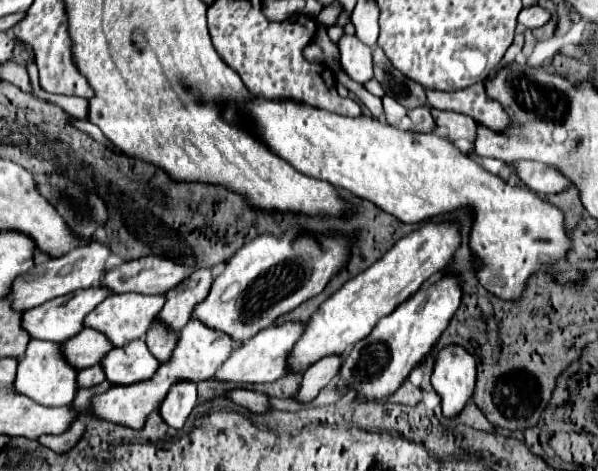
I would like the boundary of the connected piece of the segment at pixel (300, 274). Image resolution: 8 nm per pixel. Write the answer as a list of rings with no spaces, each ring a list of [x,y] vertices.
[[[259,235],[231,257],[221,275],[213,281],[211,293],[195,305],[193,317],[209,329],[229,335],[235,343],[243,343],[275,323],[277,317],[319,295],[329,283],[329,277],[347,261],[349,247],[351,239],[345,237],[325,237],[323,243],[319,243],[309,235],[301,235],[293,241],[289,241],[289,235]]]

